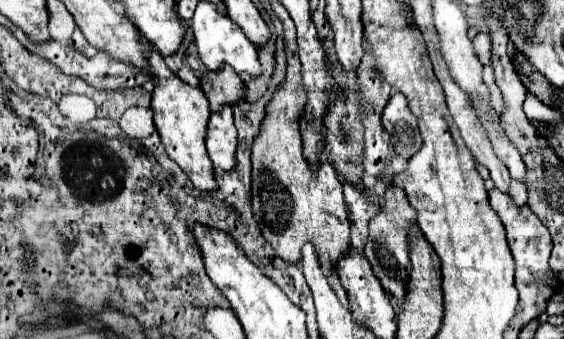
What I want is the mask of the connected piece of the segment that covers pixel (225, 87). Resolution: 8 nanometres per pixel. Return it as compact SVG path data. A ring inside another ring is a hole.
M223 65L221 71L209 71L201 79L201 87L205 91L205 97L209 99L211 111L219 113L223 105L235 105L245 99L245 83L237 73L229 67Z

